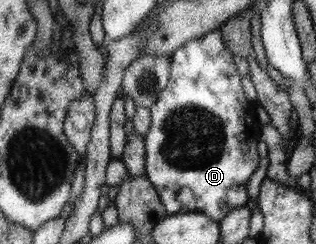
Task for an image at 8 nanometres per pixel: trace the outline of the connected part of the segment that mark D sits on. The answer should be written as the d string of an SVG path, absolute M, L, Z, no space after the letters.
M220 29L207 32L179 47L170 57L170 77L158 101L150 107L151 128L143 136L145 173L154 184L169 214L204 213L221 222L231 210L247 203L247 181L259 165L257 139L262 125L255 118L254 103L245 99L241 74L227 49Z

